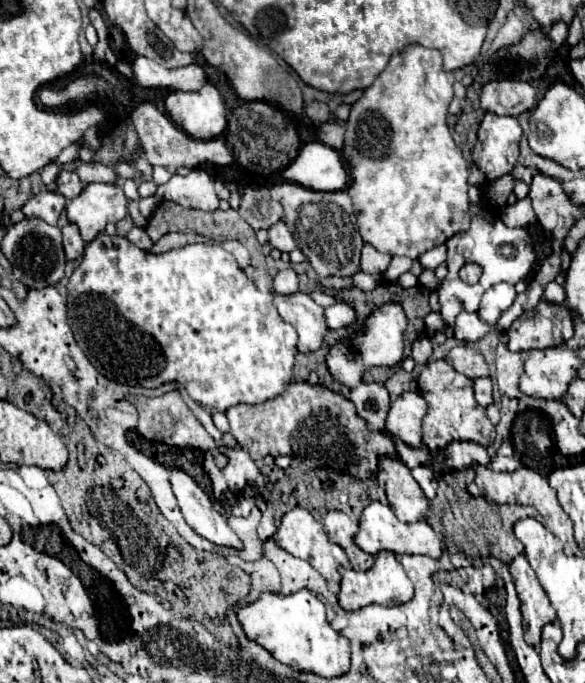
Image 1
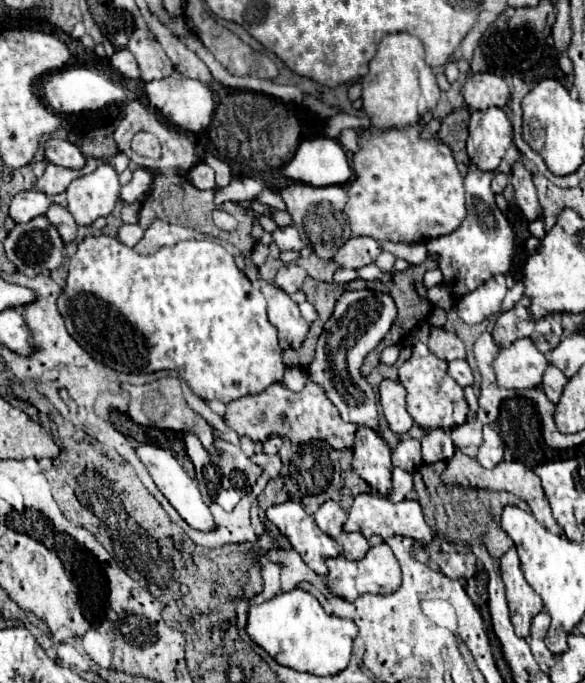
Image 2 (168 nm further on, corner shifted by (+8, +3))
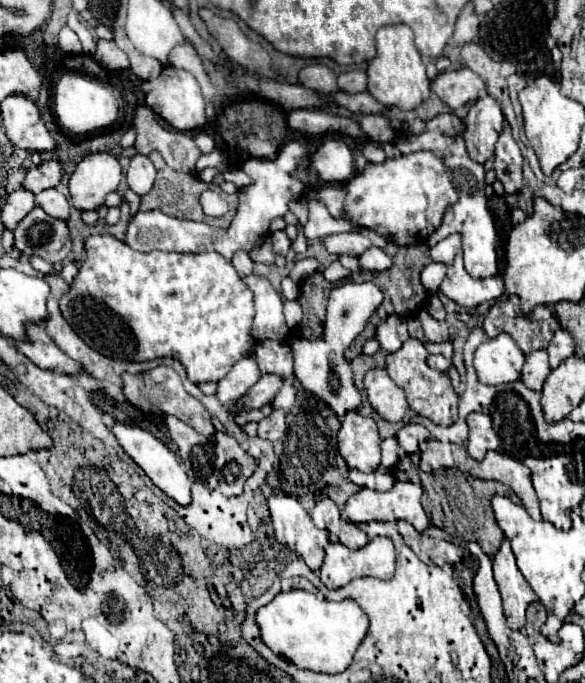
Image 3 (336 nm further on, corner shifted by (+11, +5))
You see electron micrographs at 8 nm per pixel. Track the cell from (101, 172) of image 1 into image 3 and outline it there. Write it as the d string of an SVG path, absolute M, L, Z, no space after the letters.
M13 95L1 103L1 119L11 143L27 151L55 153L57 141L45 129L37 105L23 97Z

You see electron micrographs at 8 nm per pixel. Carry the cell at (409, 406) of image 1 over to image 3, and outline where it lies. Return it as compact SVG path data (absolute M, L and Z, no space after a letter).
M371 369L365 375L365 387L373 409L389 423L397 423L407 413L407 399L385 369Z

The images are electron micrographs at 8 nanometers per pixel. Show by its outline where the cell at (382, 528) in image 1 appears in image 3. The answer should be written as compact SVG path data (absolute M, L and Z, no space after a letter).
M395 481L391 491L385 491L385 493L379 493L379 491L363 487L355 495L351 495L347 499L345 509L341 511L341 517L347 523L353 523L353 525L361 525L361 523L369 523L369 521L399 521L399 519L405 519L417 531L423 533L429 527L429 517L425 515L423 507L421 507L421 493L423 493L421 485L401 483L401 481Z

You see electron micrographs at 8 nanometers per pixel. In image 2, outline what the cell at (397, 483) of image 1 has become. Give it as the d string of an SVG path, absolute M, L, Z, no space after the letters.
M358 427L352 445L352 469L372 487L372 491L386 495L392 489L392 461L384 439L370 427Z

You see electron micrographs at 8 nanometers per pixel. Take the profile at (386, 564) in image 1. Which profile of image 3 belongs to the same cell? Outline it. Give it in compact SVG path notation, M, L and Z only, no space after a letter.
M375 537L363 549L351 551L341 543L329 543L325 549L325 563L319 571L319 577L327 589L345 587L357 577L375 577L375 579L391 579L395 571L395 549L387 537Z

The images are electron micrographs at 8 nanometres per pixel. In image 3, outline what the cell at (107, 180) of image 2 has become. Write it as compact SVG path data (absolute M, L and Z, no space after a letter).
M109 153L87 155L77 163L69 179L71 203L79 211L95 211L105 203L107 193L117 191L121 181L121 165Z

